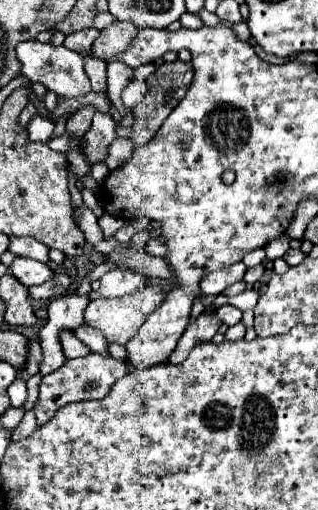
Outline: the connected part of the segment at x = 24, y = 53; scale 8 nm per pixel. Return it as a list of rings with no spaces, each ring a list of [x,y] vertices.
[[[23,41],[17,45],[17,59],[21,61],[21,73],[31,83],[43,83],[49,91],[53,91],[61,99],[83,97],[91,91],[91,81],[85,73],[85,55],[69,51],[67,47],[49,45],[41,41]]]

